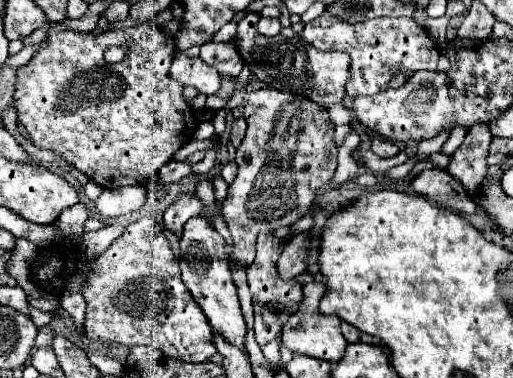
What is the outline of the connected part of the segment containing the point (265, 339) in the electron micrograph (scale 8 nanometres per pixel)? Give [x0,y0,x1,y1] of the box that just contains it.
[246,234,302,346]

